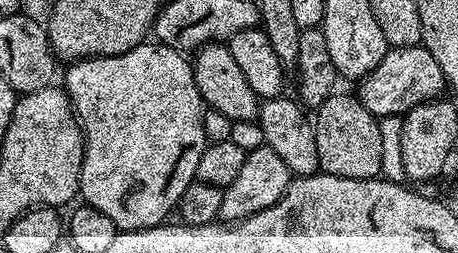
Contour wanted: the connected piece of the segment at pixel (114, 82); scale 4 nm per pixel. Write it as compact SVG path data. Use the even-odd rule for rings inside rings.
M146 42L127 50L123 54L114 56L93 56L89 60L79 60L68 65L65 72L63 87L69 94L69 101L73 104L73 111L77 113L77 122L81 125L81 131L85 137L85 153L83 154L83 166L81 167L81 191L80 199L86 205L111 218L115 226L122 232L134 232L144 228L158 227L170 219L169 211L176 209L183 198L183 190L191 186L197 180L199 170L199 158L203 158L203 150L207 143L203 130L203 98L197 89L192 63L182 53L160 42Z

